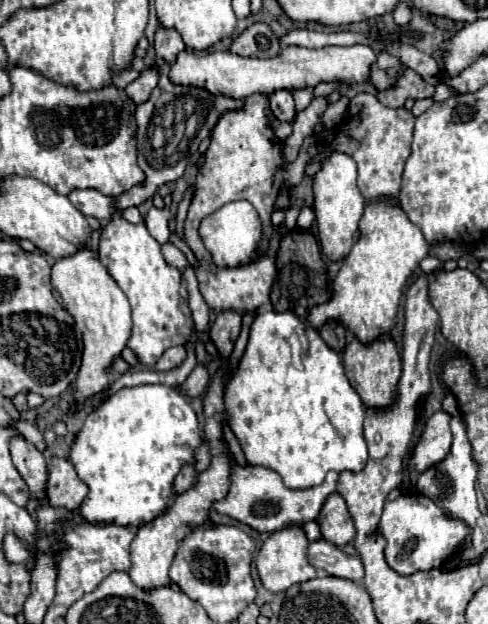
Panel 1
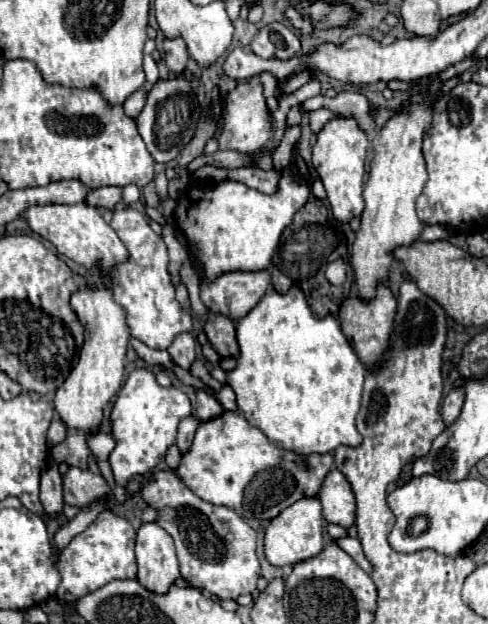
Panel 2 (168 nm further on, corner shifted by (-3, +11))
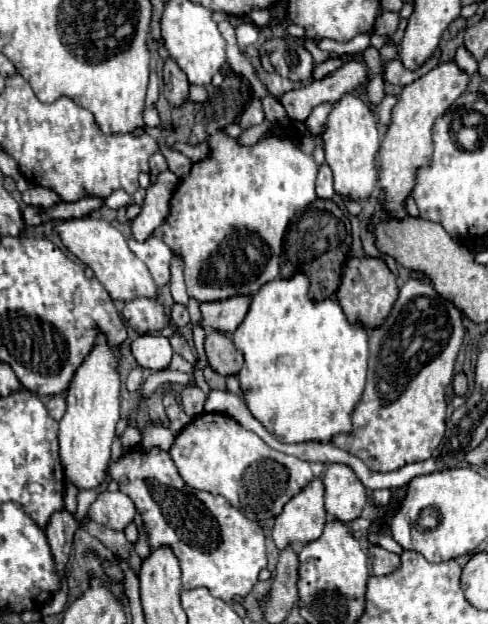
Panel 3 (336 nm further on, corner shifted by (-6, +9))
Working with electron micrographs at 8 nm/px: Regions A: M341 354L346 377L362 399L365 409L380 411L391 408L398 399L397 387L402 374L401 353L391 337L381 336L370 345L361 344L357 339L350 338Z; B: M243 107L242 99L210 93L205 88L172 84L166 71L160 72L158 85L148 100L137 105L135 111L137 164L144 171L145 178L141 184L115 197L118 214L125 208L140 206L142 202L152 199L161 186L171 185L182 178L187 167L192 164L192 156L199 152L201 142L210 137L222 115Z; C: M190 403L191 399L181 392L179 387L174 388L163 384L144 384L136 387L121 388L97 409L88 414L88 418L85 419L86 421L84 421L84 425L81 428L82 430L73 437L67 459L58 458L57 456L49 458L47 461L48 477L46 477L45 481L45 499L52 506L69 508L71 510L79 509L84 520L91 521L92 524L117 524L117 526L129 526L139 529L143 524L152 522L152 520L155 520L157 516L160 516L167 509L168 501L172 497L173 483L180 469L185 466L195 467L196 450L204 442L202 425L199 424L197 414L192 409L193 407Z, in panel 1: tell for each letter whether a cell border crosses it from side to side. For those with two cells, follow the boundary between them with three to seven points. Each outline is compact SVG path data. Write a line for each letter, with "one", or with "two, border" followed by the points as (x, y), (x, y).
A: one
B: one
C: two, border (67, 458), (77, 477), (87, 487), (87, 494), (78, 506), (79, 508)

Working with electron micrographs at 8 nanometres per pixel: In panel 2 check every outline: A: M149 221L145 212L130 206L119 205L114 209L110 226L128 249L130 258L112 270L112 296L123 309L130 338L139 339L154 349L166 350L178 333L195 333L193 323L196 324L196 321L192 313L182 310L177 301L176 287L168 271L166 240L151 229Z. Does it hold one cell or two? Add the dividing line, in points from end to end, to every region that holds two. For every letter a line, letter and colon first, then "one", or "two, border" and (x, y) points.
A: one

